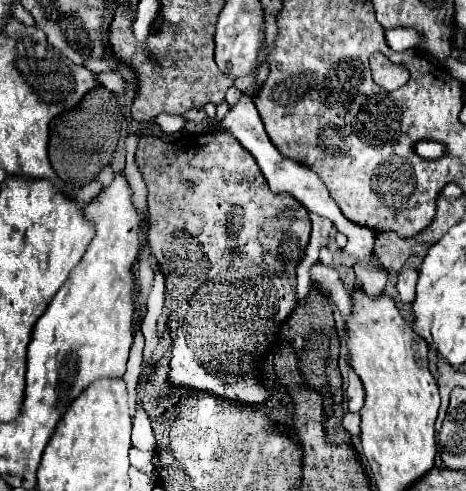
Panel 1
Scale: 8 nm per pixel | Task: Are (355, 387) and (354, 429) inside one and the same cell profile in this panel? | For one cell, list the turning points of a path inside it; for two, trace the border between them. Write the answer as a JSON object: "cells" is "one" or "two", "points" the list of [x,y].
{"cells":"two","points":[[345,411],[350,412],[351,414],[360,414]]}

